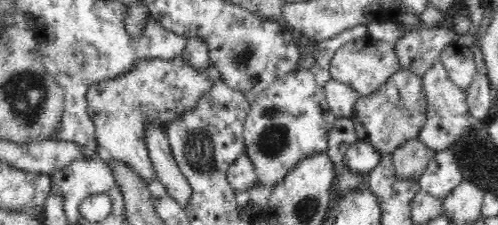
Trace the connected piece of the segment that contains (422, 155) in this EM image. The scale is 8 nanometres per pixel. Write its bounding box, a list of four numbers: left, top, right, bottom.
[392,137,436,184]

